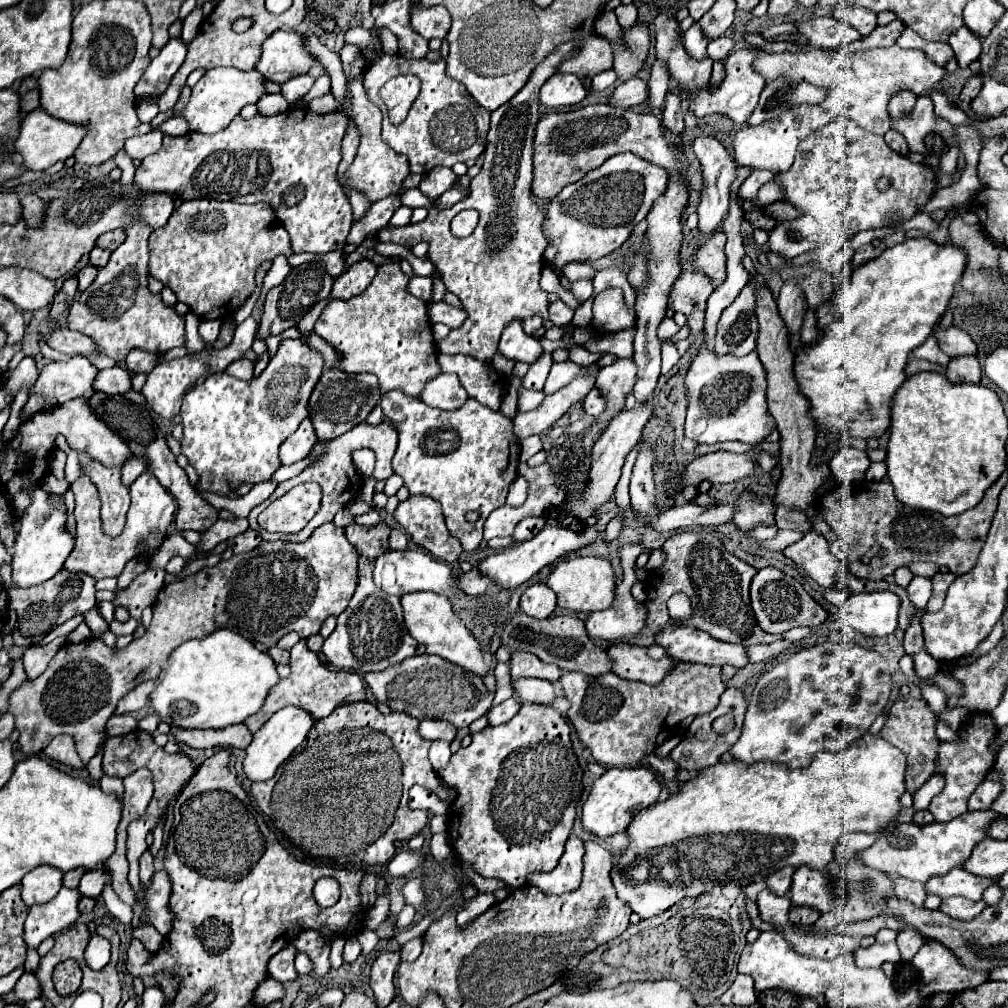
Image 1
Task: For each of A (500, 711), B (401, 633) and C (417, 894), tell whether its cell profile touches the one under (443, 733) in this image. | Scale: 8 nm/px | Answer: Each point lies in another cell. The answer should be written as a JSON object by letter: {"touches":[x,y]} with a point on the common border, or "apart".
{"A":"apart","B":"apart","C":"apart"}

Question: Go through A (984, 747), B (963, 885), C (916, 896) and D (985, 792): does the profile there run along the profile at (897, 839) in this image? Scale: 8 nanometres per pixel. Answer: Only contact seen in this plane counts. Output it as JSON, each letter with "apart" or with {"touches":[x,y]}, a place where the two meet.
{"A":{"touches":[951,819]},"B":{"touches":[944,875]},"C":{"touches":[909,879]},"D":{"touches":[979,810]}}

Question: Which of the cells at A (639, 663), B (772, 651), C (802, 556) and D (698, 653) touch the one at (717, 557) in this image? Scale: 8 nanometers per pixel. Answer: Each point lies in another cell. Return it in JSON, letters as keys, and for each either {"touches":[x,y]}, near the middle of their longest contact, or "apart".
{"A":{"touches":[643,645]},"B":{"touches":[764,643]},"C":"apart","D":{"touches":[713,637]}}

